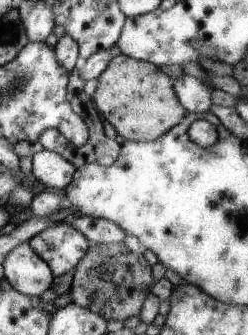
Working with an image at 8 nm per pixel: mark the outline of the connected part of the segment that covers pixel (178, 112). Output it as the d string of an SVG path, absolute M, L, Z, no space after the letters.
M116 55L97 79L93 99L96 109L124 139L138 143L157 140L186 115L185 106L173 89L172 79L153 63Z

